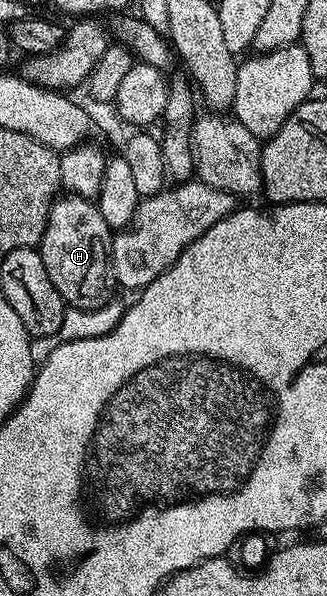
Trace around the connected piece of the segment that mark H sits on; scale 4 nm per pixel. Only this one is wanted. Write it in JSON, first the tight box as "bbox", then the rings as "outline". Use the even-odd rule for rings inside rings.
{"bbox":[39,194,114,308],"outline":[[[72,194],[63,196],[53,201],[49,221],[39,245],[43,266],[47,266],[47,278],[51,278],[55,290],[59,290],[69,308],[98,308],[105,303],[105,291],[108,290],[109,284],[111,285],[111,249],[114,233],[107,226],[107,222],[103,222],[103,214],[99,214],[94,201],[84,200],[83,197]]]}

